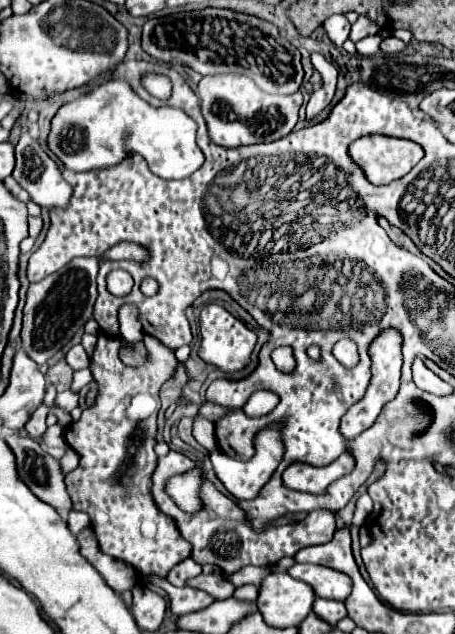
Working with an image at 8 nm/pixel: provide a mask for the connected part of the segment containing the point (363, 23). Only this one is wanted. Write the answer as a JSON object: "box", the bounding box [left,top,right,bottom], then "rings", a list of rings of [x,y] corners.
{"box":[350,16,380,42],"rings":[[[360,16],[354,24],[352,24],[352,32],[350,32],[350,40],[352,42],[358,42],[366,36],[372,36],[372,34],[378,34],[380,32],[380,26],[376,26],[370,18],[364,18]]]}

